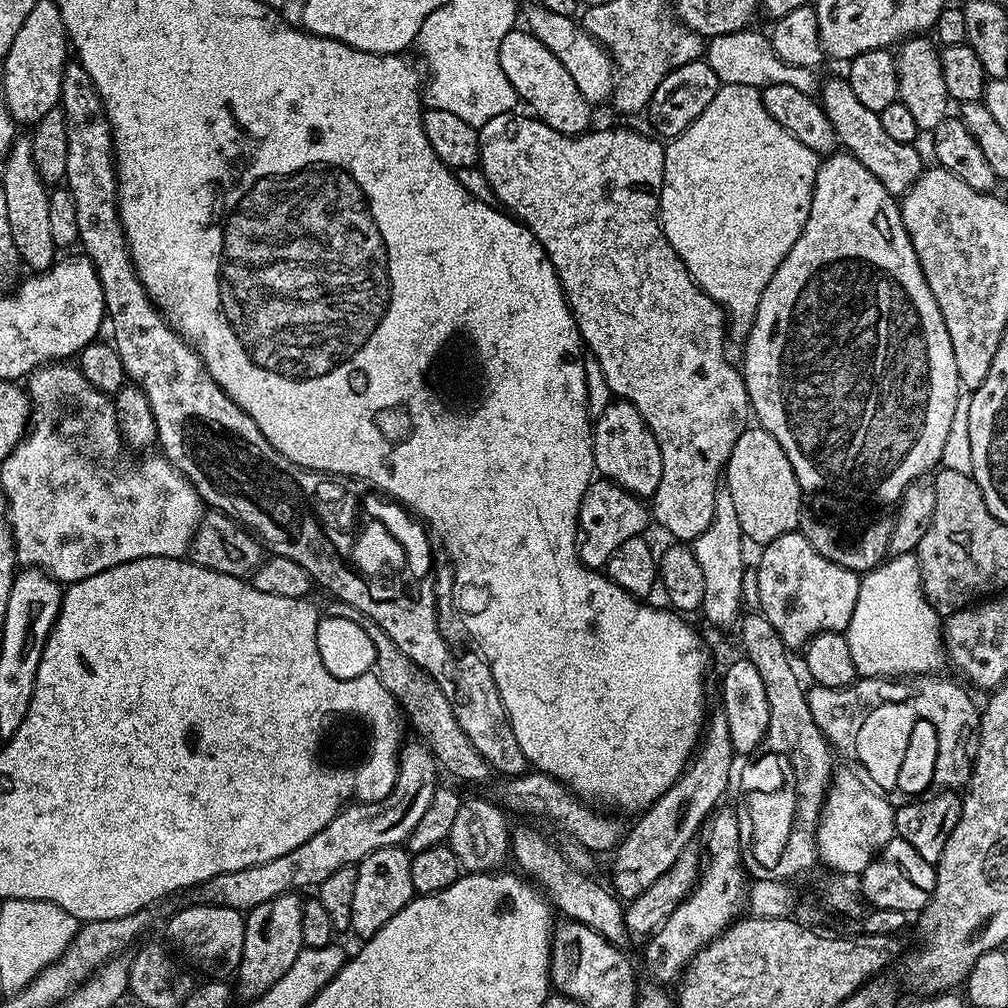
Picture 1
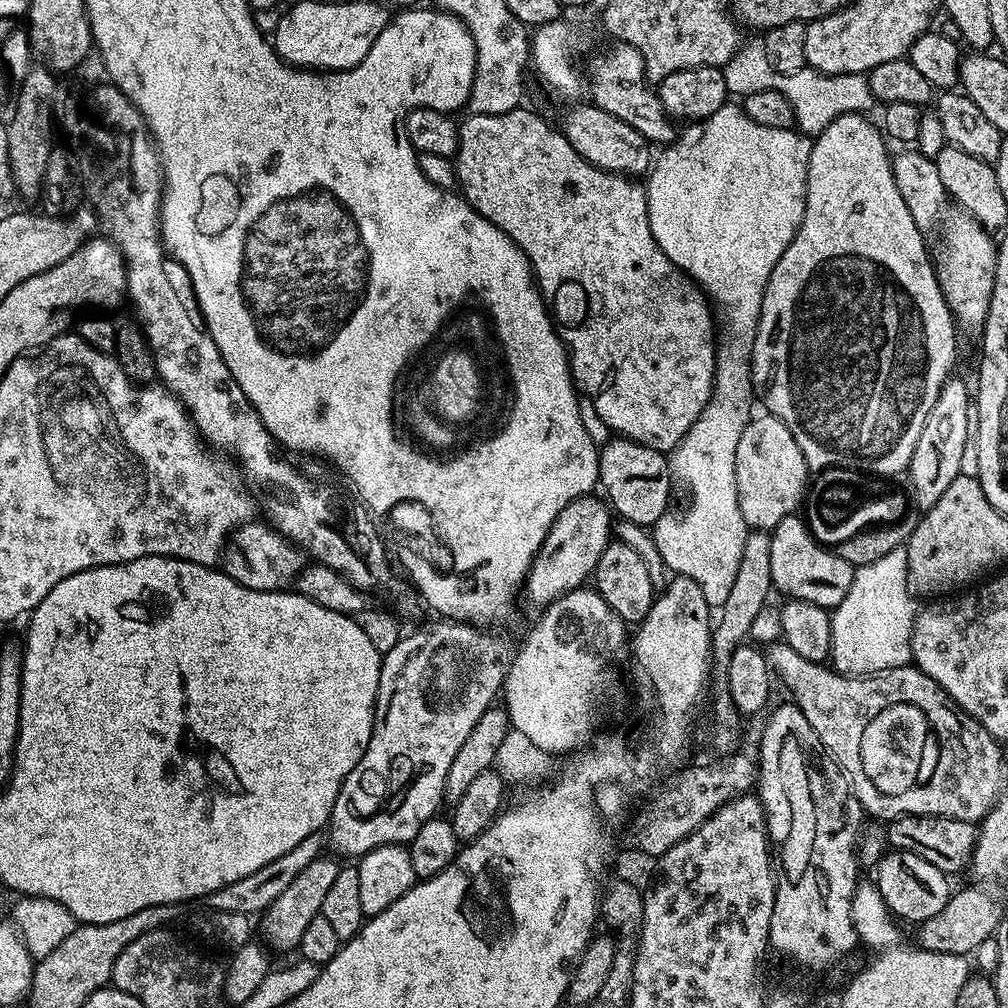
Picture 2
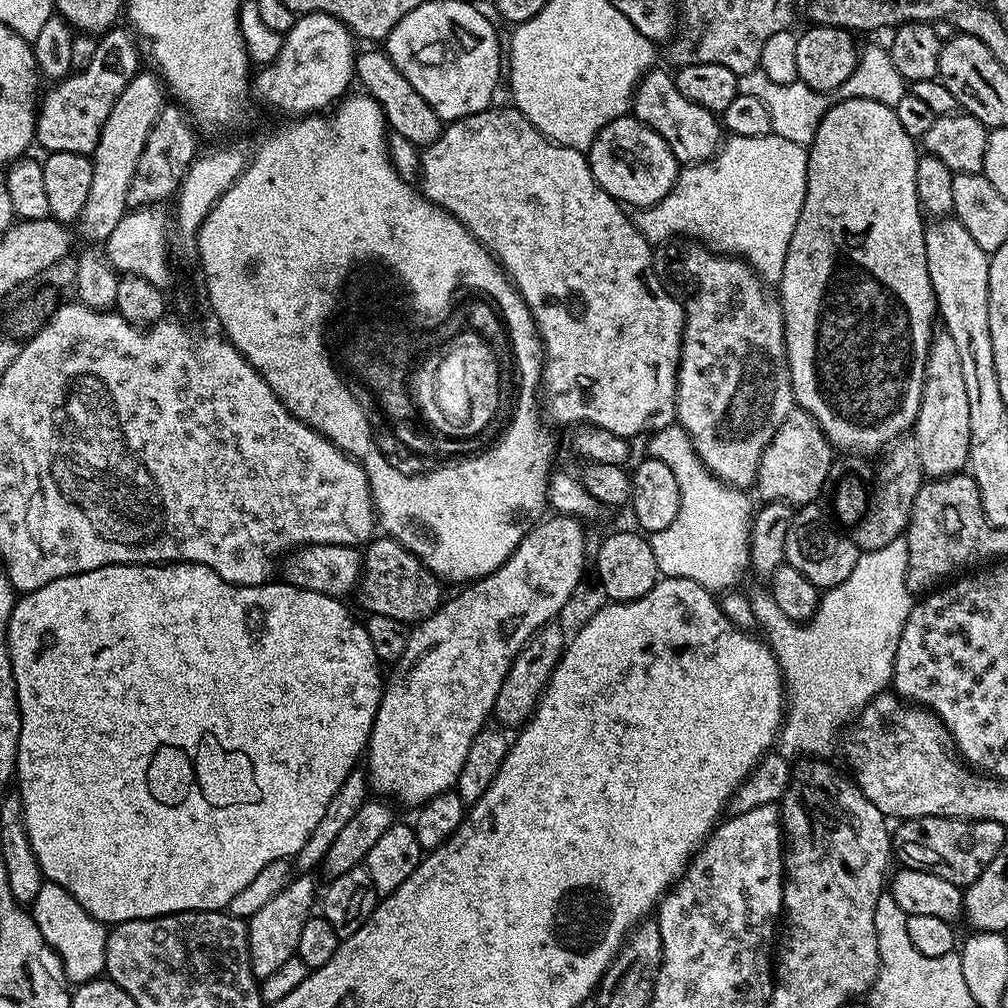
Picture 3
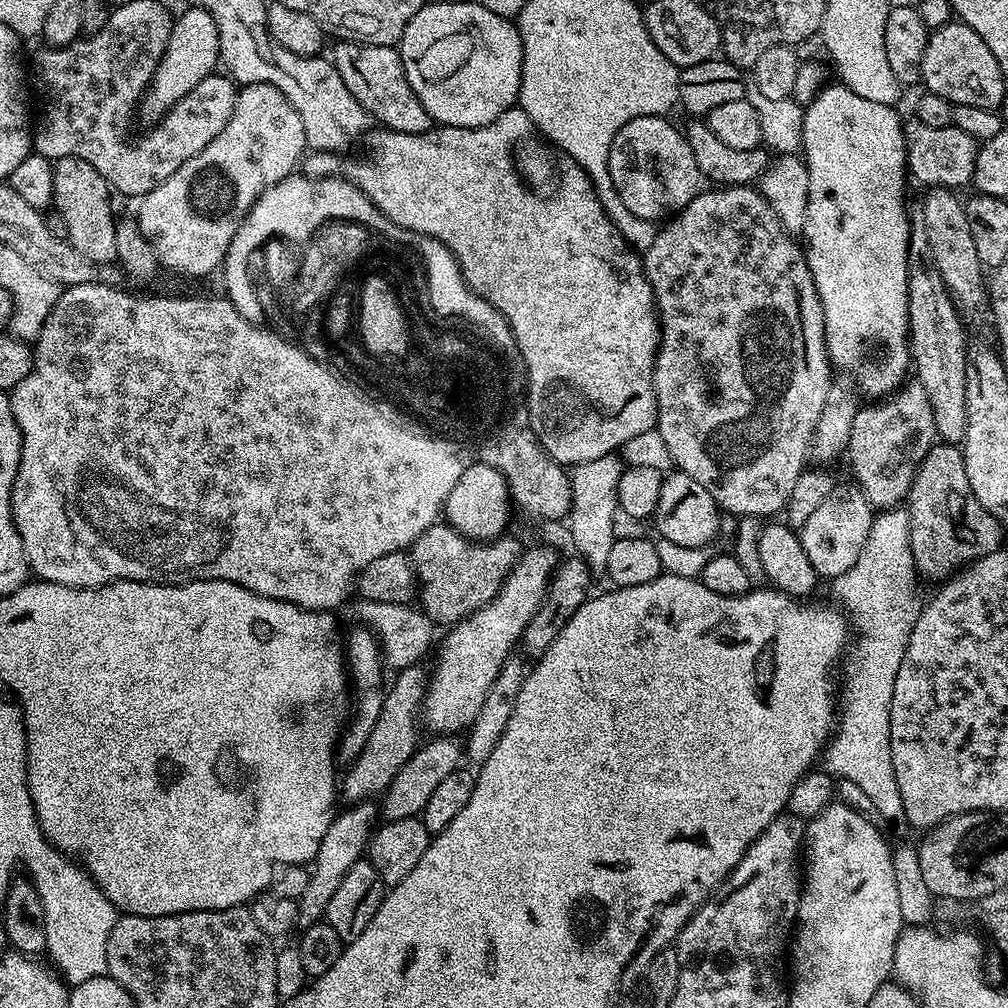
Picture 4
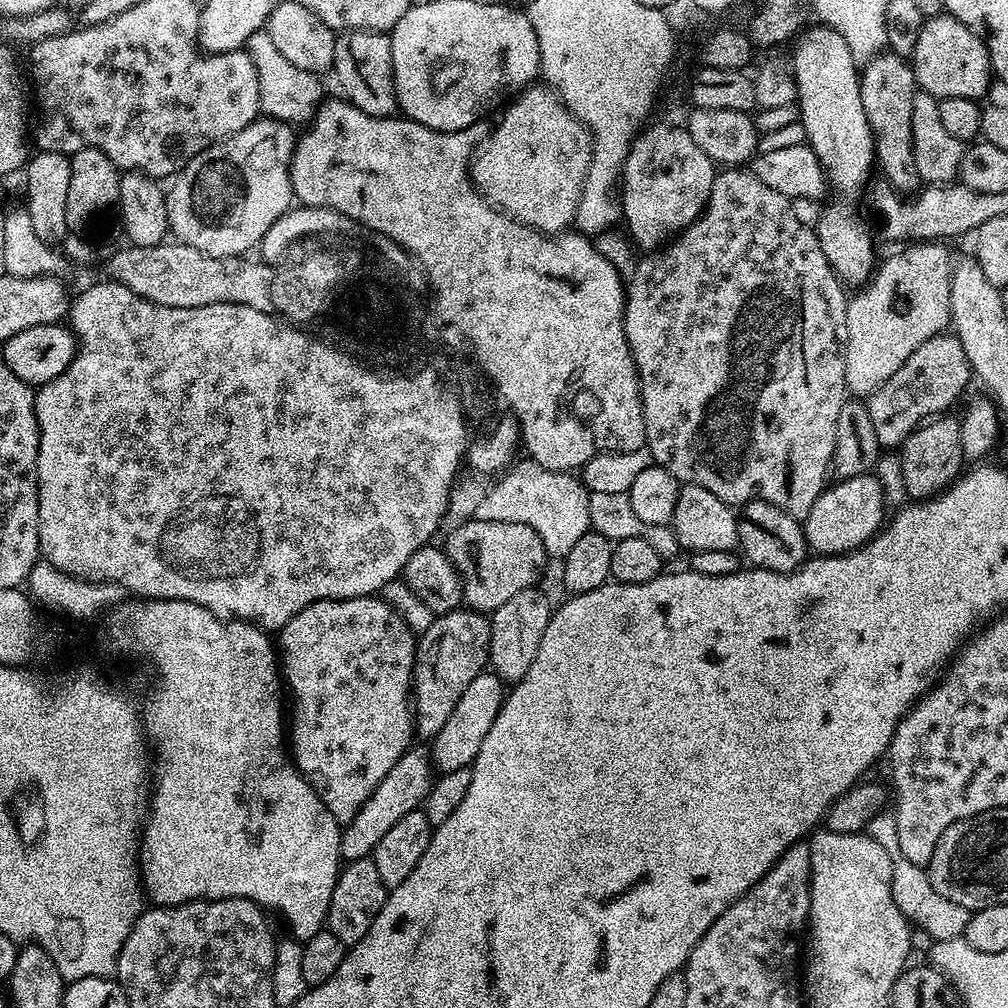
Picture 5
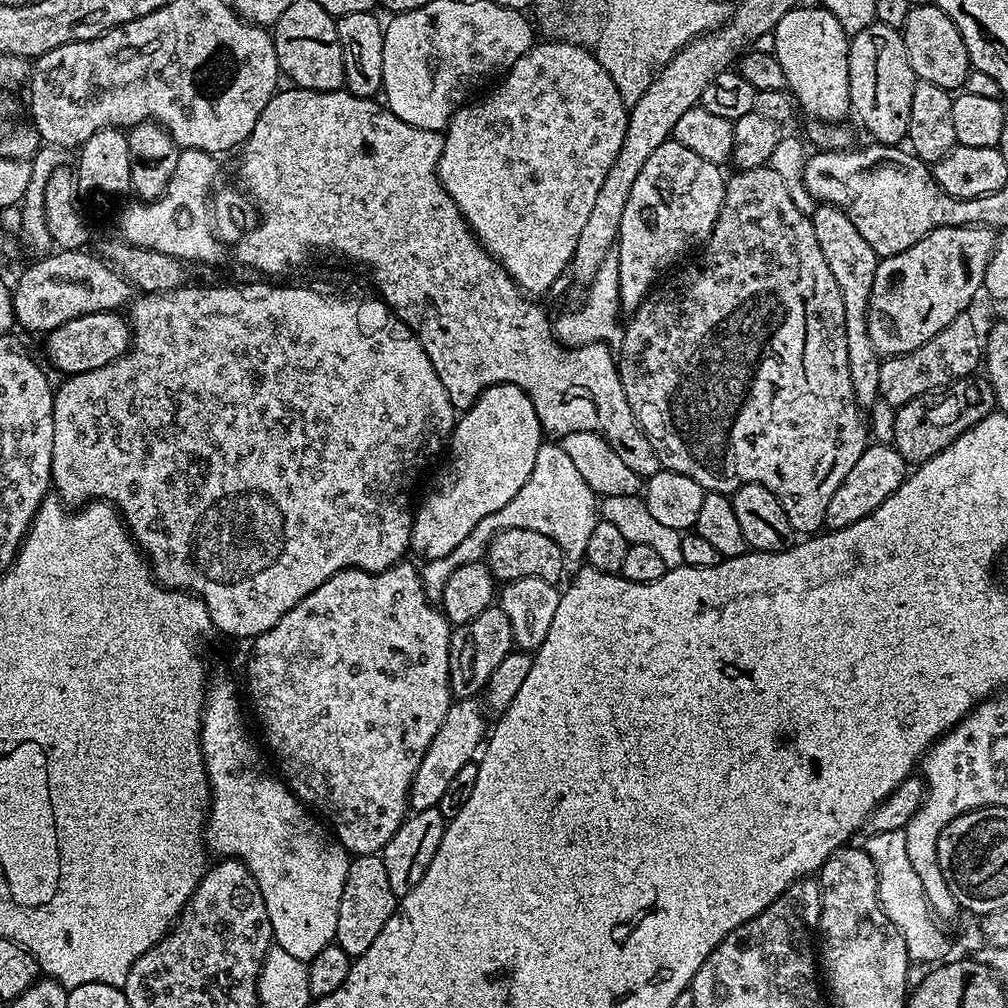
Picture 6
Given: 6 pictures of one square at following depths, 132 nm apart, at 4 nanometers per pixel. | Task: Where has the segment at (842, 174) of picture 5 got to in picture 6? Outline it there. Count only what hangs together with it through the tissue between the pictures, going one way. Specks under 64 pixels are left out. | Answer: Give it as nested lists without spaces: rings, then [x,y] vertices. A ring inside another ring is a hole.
[[[801,6],[790,10],[778,22],[774,33],[776,48],[774,55],[778,58],[778,66],[782,66],[784,83],[793,101],[800,104],[813,120],[824,120],[828,124],[838,124],[849,115],[850,78],[848,77],[849,33],[822,6],[807,8]]]

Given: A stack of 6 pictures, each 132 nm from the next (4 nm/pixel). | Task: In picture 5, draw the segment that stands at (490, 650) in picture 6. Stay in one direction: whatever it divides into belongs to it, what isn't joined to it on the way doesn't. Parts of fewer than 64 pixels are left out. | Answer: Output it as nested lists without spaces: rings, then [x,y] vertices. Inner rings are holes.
[[[467,606],[436,616],[429,629],[416,641],[416,665],[412,671],[411,699],[414,701],[414,732],[431,742],[454,711],[466,686],[489,667],[491,619]]]

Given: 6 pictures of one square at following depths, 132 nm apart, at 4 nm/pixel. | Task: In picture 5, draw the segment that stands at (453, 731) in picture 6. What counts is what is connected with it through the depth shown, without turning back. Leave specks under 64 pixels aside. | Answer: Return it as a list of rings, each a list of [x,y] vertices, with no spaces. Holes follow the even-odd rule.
[[[409,747],[407,752],[398,758],[396,765],[374,786],[374,794],[366,798],[362,810],[354,814],[350,823],[343,825],[340,833],[340,855],[345,861],[367,860],[372,855],[374,846],[382,842],[382,837],[396,825],[403,816],[417,811],[428,797],[434,779],[432,758],[427,747]]]

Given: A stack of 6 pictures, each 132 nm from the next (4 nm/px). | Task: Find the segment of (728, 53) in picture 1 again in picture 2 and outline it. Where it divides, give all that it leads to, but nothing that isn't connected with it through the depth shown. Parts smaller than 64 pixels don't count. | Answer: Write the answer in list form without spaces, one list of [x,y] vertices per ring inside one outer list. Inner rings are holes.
[[[760,38],[745,39],[734,58],[724,64],[722,71],[733,97],[758,94],[758,90],[781,92],[786,102],[790,102],[795,127],[809,138],[820,136],[822,130],[830,126],[830,122],[842,118],[847,112],[871,113],[871,108],[877,103],[868,85],[867,75],[864,74],[826,74],[807,66],[794,74],[782,74],[770,62],[764,41]]]

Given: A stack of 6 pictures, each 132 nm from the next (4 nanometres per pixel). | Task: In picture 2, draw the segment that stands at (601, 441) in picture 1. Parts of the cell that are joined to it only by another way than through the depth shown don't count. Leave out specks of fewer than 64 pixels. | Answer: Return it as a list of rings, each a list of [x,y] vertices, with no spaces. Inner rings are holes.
[[[612,438],[600,448],[598,484],[601,489],[604,487],[603,495],[619,519],[643,526],[654,526],[658,518],[669,511],[668,499],[672,496],[674,477],[669,457],[665,453],[642,446],[633,440]]]

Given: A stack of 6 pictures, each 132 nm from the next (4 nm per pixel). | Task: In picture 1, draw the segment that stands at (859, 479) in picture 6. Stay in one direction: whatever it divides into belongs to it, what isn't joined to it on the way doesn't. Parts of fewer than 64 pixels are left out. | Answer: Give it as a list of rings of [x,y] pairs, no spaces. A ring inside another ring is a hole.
[[[799,530],[774,538],[774,542],[763,545],[761,552],[764,553],[760,556],[760,569],[756,572],[759,611],[768,619],[770,626],[778,630],[778,634],[789,649],[799,649],[823,632],[844,632],[847,629],[854,614],[854,606],[858,602],[861,577],[857,573],[822,558],[822,554],[818,554],[818,550],[814,550],[814,546],[806,542],[806,538]]]

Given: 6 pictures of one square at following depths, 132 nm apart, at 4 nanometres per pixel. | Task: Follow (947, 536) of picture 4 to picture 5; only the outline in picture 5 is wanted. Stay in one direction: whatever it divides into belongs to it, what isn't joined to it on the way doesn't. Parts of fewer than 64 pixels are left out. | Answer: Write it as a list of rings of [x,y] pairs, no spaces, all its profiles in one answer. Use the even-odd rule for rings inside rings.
[[[952,414],[937,416],[915,428],[898,449],[902,478],[913,501],[931,500],[956,483],[965,467],[960,421]]]

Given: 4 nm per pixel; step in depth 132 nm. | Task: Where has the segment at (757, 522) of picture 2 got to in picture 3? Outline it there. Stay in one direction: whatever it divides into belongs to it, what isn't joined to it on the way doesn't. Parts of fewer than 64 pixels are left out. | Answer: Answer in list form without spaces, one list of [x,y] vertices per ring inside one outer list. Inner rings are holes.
[[[793,410],[778,426],[774,438],[766,446],[760,459],[754,485],[760,491],[760,500],[782,500],[792,506],[811,504],[824,488],[832,472],[832,444],[824,437],[824,431],[813,416],[803,410]]]

